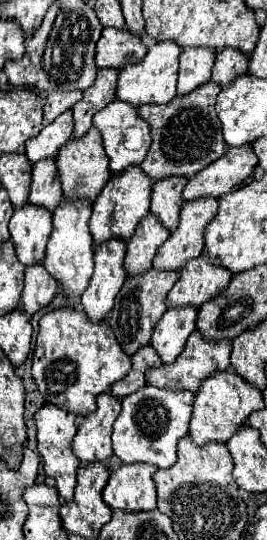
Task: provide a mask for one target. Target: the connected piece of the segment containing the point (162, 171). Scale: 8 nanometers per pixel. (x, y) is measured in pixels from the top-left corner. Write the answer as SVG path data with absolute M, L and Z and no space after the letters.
M207 82L187 96L175 96L165 106L139 106L139 116L151 126L151 146L141 162L141 170L151 180L163 180L167 176L191 178L211 162L225 154L223 132L215 114L215 98L219 84Z

